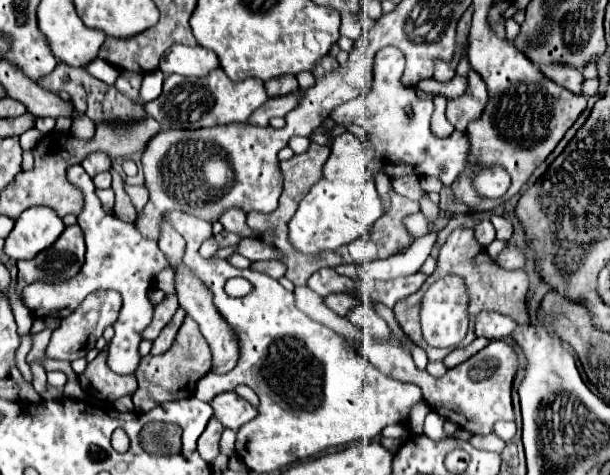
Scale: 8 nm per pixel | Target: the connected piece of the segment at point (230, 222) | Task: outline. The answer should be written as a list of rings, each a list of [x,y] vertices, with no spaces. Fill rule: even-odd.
[[[229,209],[221,215],[219,219],[225,227],[225,231],[231,231],[231,233],[237,233],[241,237],[261,237],[261,233],[253,231],[247,223],[245,223],[245,215],[241,209]]]

